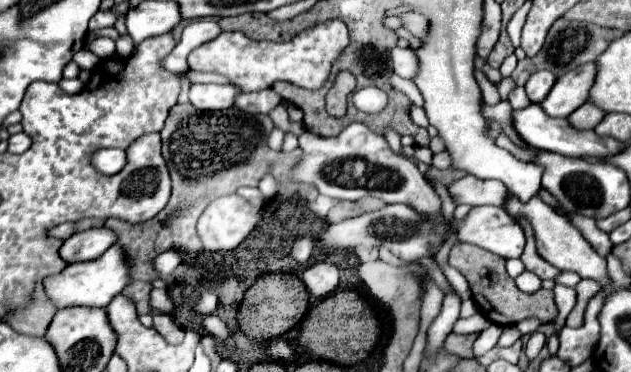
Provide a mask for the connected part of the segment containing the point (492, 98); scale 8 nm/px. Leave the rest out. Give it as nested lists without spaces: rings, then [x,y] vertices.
[[[477,70],[477,72],[475,72],[475,76],[477,76],[477,82],[479,82],[481,90],[483,90],[485,104],[489,104],[489,106],[493,106],[493,104],[499,104],[499,102],[501,102],[501,98],[499,98],[499,92],[497,92],[495,84],[491,84],[491,82],[487,80],[487,76],[485,76],[481,70]]]

